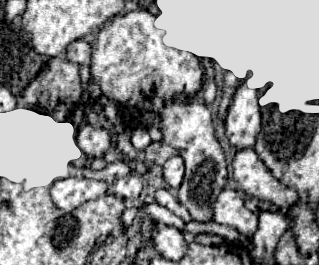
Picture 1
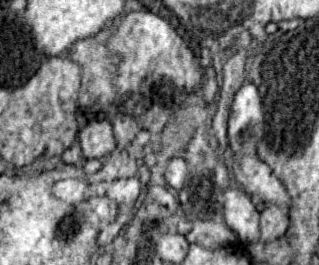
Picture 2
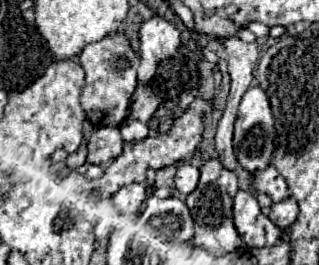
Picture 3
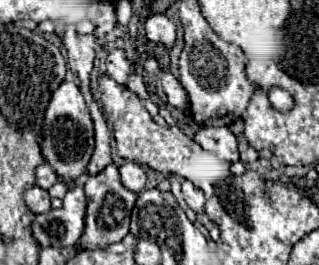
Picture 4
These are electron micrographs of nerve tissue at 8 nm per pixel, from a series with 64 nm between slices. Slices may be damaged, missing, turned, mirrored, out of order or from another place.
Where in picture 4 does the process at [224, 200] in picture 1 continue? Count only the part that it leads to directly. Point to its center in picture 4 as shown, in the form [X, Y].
[63, 227]

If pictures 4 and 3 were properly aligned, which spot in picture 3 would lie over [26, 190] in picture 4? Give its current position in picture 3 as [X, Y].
[298, 194]

